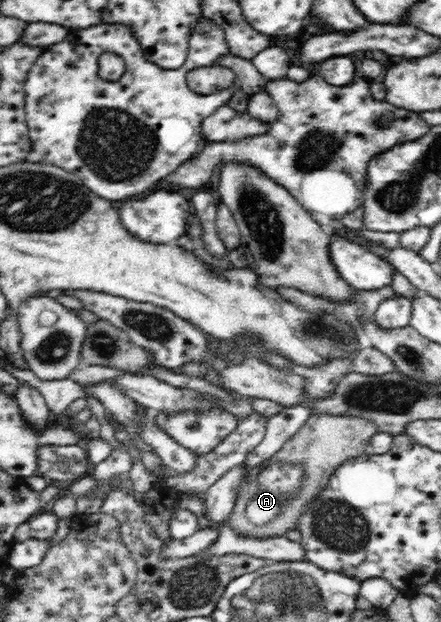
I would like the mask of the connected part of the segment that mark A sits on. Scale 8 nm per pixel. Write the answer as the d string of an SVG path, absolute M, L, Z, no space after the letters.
M313 413L301 429L273 455L266 464L261 467L255 466L253 470L247 470L239 490L235 506L229 514L227 524L241 535L241 537L253 537L253 539L266 539L271 537L283 537L296 528L300 514L328 484L328 480L335 469L351 458L362 456L367 443L379 431L374 421L368 421L354 416L333 416L330 413Z

